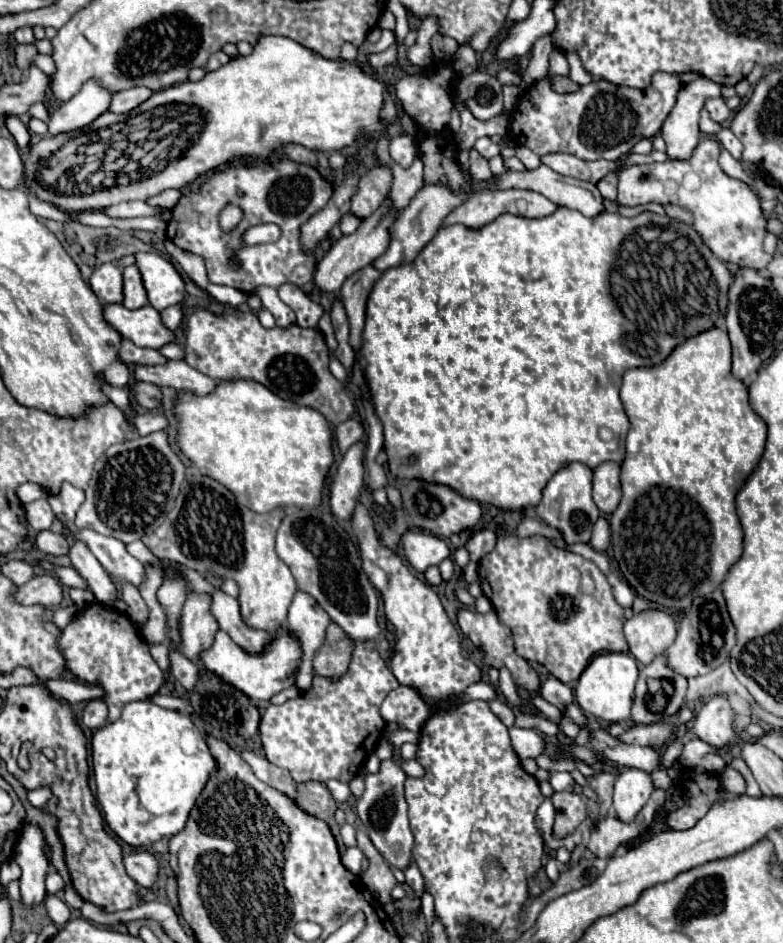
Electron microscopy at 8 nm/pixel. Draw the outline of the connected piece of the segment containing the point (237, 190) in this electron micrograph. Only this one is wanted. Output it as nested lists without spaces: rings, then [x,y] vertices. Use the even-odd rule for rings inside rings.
[[[291,159],[275,163],[265,161],[253,167],[229,167],[213,173],[211,179],[201,185],[201,189],[183,193],[179,203],[171,209],[167,239],[171,239],[183,251],[203,257],[207,263],[207,277],[215,285],[235,287],[243,293],[253,293],[259,285],[279,289],[283,283],[295,283],[303,287],[313,279],[315,265],[309,265],[309,253],[305,253],[301,247],[299,229],[311,215],[327,205],[331,193],[333,185],[329,185],[317,169],[299,165]],[[229,203],[243,211],[243,219],[233,231],[227,233],[219,227],[219,213]],[[261,223],[279,225],[281,237],[275,243],[239,249],[243,231]],[[229,261],[237,261],[237,267],[233,267]]]

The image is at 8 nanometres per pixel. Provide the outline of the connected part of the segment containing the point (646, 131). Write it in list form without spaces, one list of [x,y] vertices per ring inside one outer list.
[[[655,73],[649,89],[639,91],[619,87],[609,81],[593,81],[577,93],[559,95],[549,89],[549,81],[535,83],[521,95],[513,113],[509,137],[515,145],[525,145],[537,155],[571,153],[583,161],[617,161],[643,137],[653,137],[671,113],[681,87],[679,75]]]

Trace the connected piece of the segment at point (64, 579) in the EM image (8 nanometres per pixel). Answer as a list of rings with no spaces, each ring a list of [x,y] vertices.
[[[43,561],[41,565],[43,565],[49,573],[55,573],[63,585],[77,587],[77,589],[83,589],[83,591],[87,589],[87,583],[83,583],[83,577],[81,577],[73,567],[57,567],[57,565],[49,563],[49,561]]]

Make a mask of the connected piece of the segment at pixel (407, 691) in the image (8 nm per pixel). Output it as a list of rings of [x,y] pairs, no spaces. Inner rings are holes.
[[[405,685],[391,691],[381,705],[381,717],[387,723],[397,723],[401,729],[409,729],[415,733],[421,731],[429,715],[431,707],[425,705],[425,701],[415,689]]]

